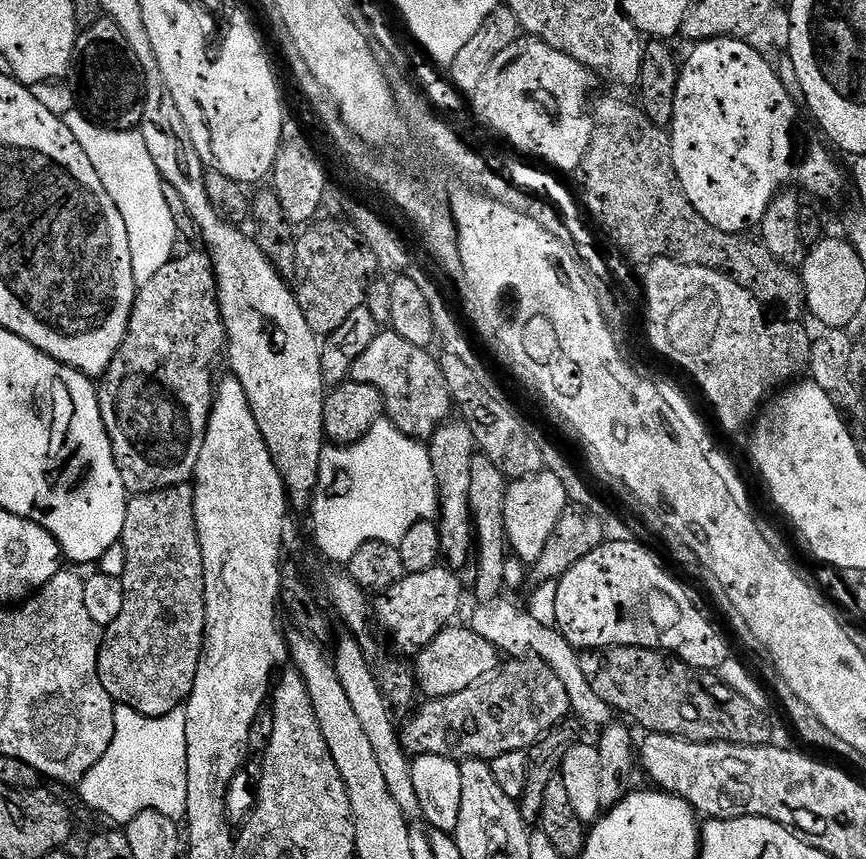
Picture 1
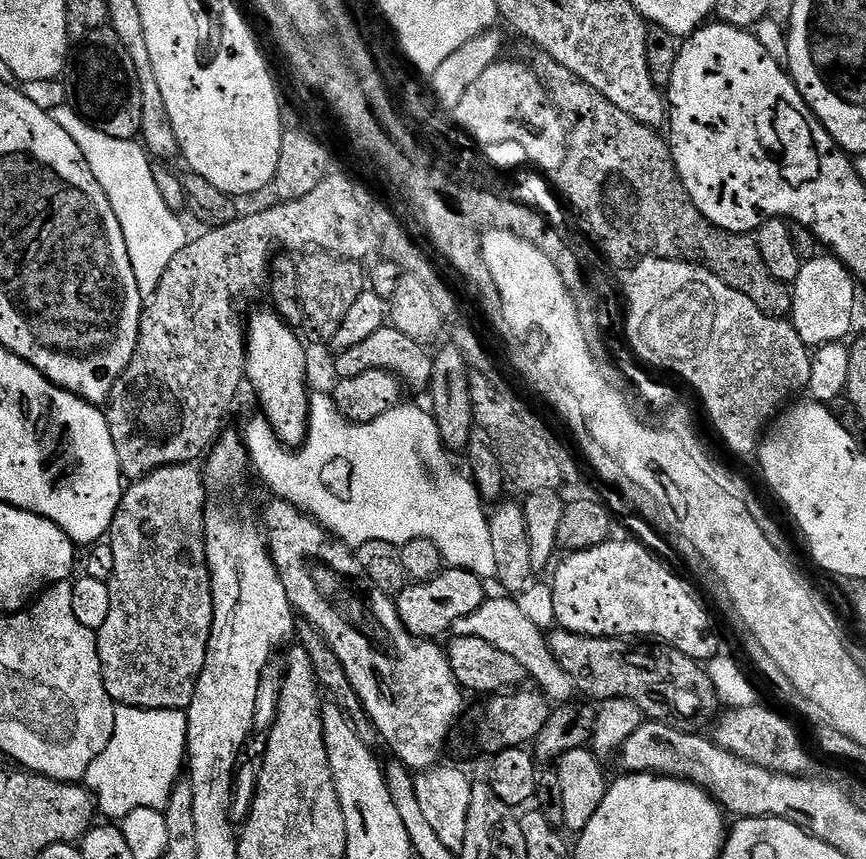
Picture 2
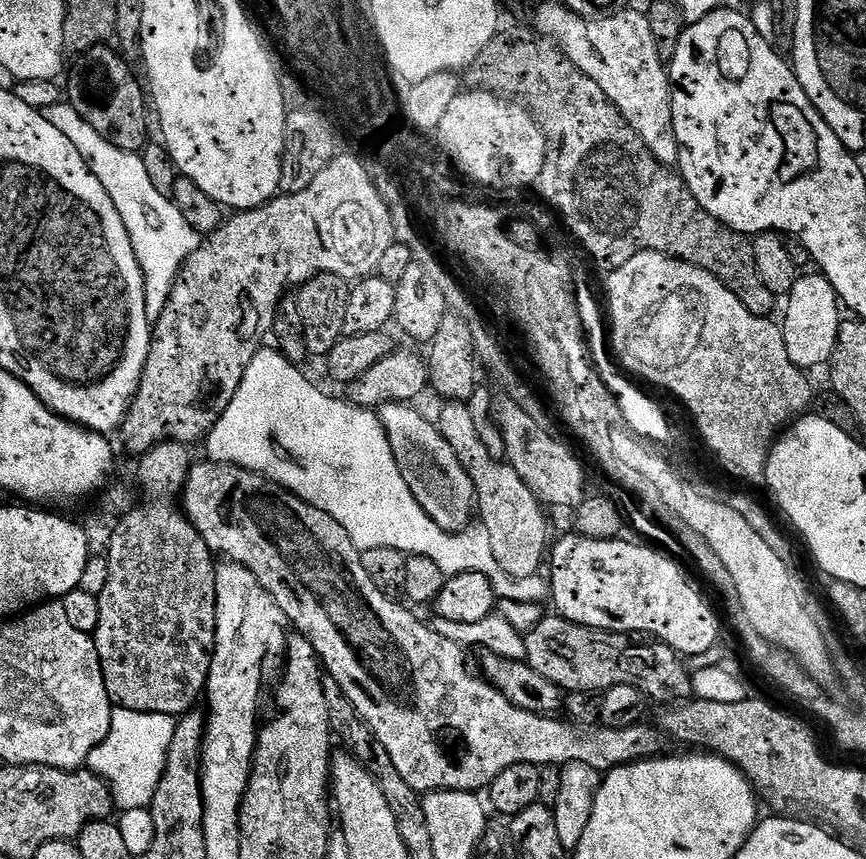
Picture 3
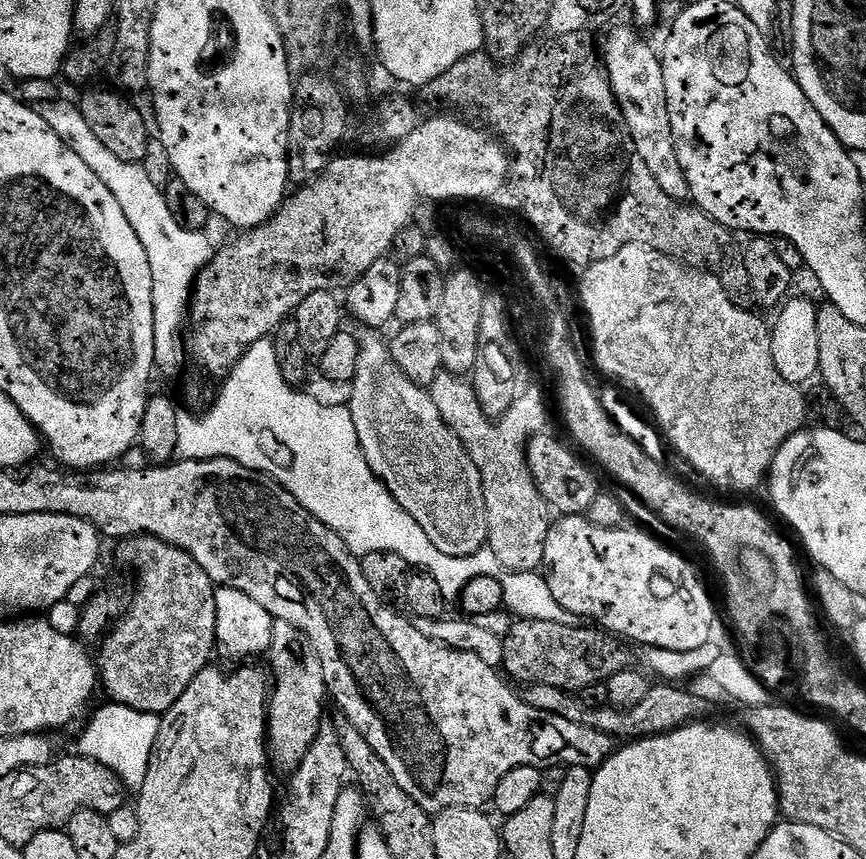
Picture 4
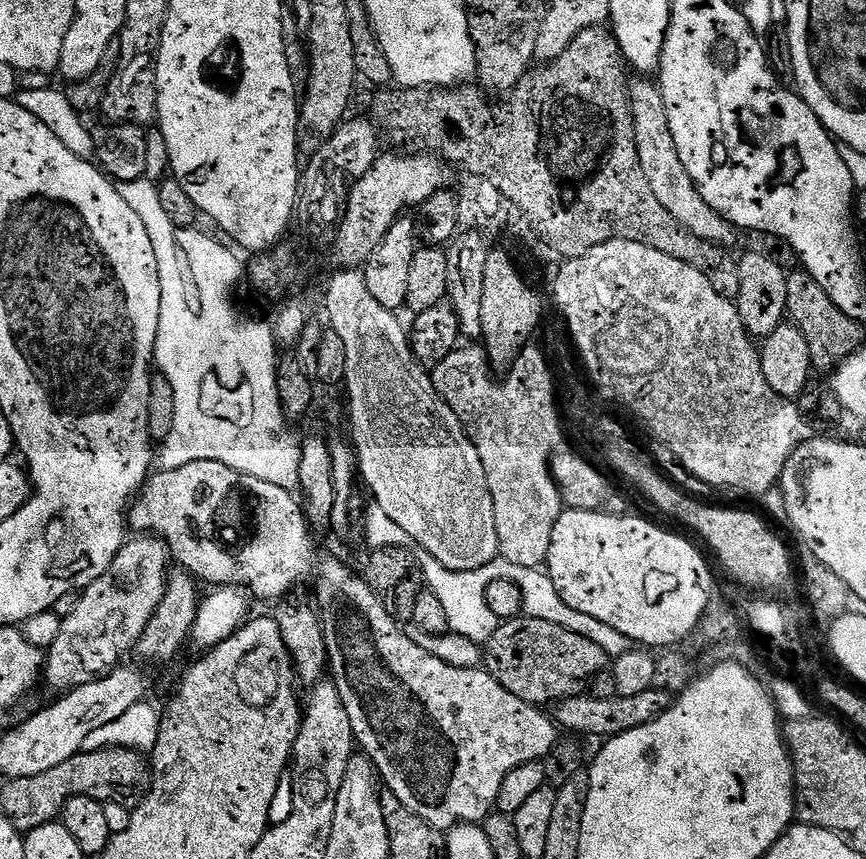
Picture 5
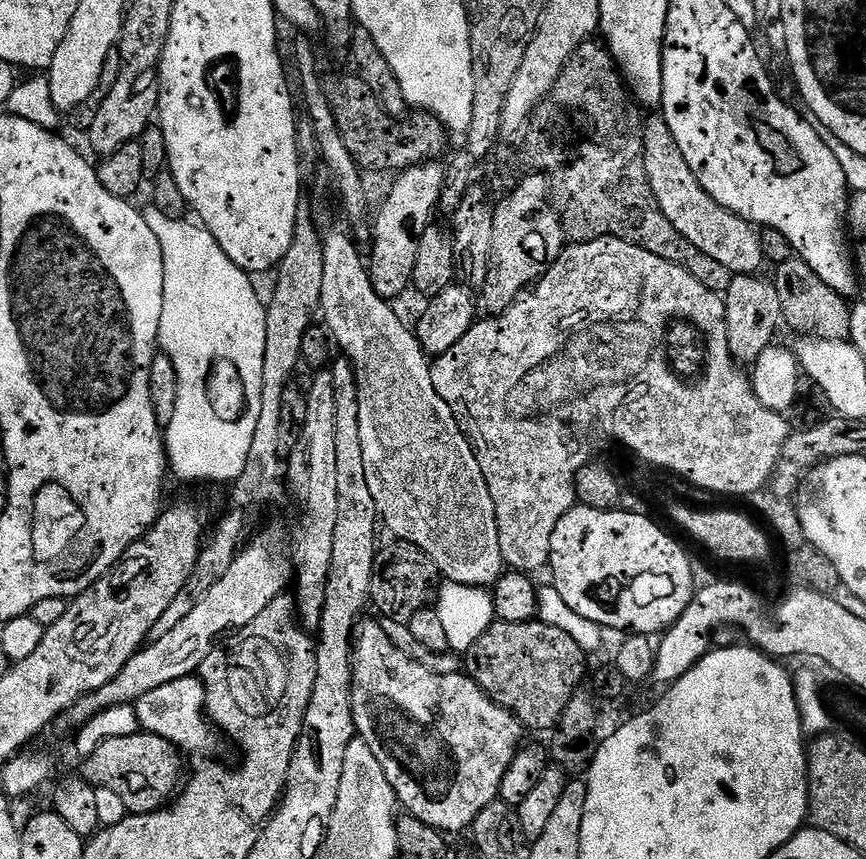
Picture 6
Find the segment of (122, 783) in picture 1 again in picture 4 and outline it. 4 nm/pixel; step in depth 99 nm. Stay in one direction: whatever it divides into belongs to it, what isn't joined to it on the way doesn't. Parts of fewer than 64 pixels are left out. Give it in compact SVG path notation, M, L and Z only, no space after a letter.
M108 702L89 722L88 729L81 734L78 752L87 760L114 770L125 789L138 790L146 782L146 770L150 766L150 754L154 750L159 729L160 716L157 713L139 712L127 708L125 704Z

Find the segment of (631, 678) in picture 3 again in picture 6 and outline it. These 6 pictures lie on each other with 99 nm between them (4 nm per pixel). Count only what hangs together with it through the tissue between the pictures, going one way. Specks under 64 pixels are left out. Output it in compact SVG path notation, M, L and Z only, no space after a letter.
M539 618L530 622L502 622L496 620L488 627L486 634L470 646L470 650L463 653L462 668L477 686L491 698L495 704L501 704L507 712L512 713L525 729L533 728L536 732L551 733L556 723L562 718L562 714L573 703L572 695L580 683L585 683L584 653L563 630L557 630L554 626L546 626Z

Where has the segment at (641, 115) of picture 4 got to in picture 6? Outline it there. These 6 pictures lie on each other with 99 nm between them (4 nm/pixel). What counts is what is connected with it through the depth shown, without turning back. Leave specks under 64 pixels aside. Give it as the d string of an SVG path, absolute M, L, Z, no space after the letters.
M663 115L649 116L652 117L649 120L647 117L642 124L646 178L650 182L650 190L658 202L662 214L666 214L666 218L670 218L670 226L674 226L674 230L678 230L678 234L682 234L682 238L686 238L686 242L698 246L698 250L702 250L702 254L707 254L709 258L714 258L714 262L722 262L722 266L726 266L726 270L730 270L733 274L751 276L759 273L760 267L765 267L766 261L762 254L762 246L758 246L757 229L747 220L726 210L726 206L718 206L718 202L714 202L714 198L710 198L710 194L706 194L706 190L702 190L698 178L694 178L694 170L690 170L686 158L682 158L682 150L678 150L678 142L674 142L674 134L670 134L670 126L666 126Z

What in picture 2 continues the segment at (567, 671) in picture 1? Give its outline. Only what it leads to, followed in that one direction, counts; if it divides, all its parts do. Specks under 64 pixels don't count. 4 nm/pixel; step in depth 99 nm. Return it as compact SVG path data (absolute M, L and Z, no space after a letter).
M485 599L484 604L474 610L474 614L454 622L452 632L457 636L483 638L485 642L490 642L490 646L502 650L505 654L511 654L525 668L529 677L533 681L536 679L535 687L543 692L549 701L557 705L575 701L578 696L577 686L570 674L566 674L566 670L562 670L560 663L552 656L545 629L539 628L530 618L526 618L515 599L504 599L508 600Z

